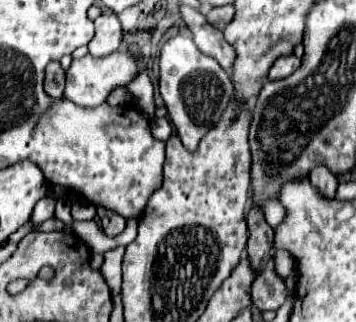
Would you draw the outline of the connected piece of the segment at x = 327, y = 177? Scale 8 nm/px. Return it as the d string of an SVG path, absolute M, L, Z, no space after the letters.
M324 165L314 167L310 171L310 181L312 181L312 185L316 185L320 189L320 193L326 193L326 197L334 197L338 181L336 181L336 175L328 167L324 167Z

